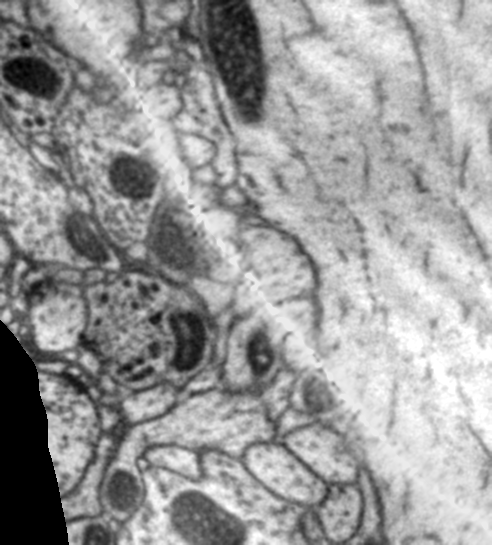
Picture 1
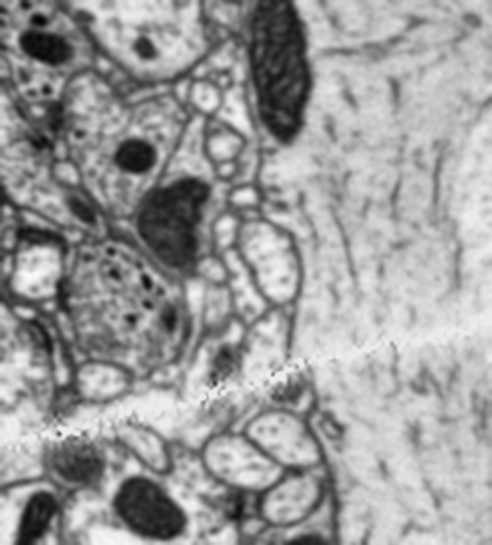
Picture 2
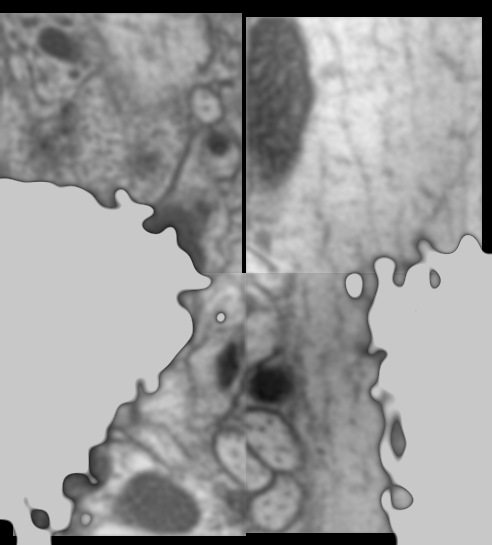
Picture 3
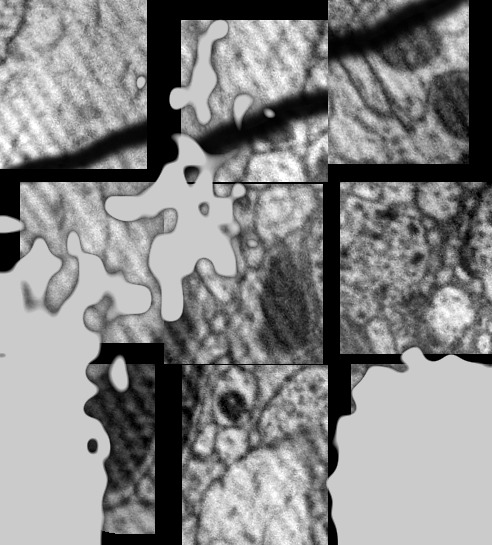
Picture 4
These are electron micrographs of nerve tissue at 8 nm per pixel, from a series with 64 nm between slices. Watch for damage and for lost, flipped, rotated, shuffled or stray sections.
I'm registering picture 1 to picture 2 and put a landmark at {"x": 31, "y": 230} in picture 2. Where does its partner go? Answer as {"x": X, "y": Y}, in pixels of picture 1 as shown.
{"x": 44, "y": 285}

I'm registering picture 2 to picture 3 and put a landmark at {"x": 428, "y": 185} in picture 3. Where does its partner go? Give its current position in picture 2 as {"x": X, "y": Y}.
{"x": 424, "y": 159}

